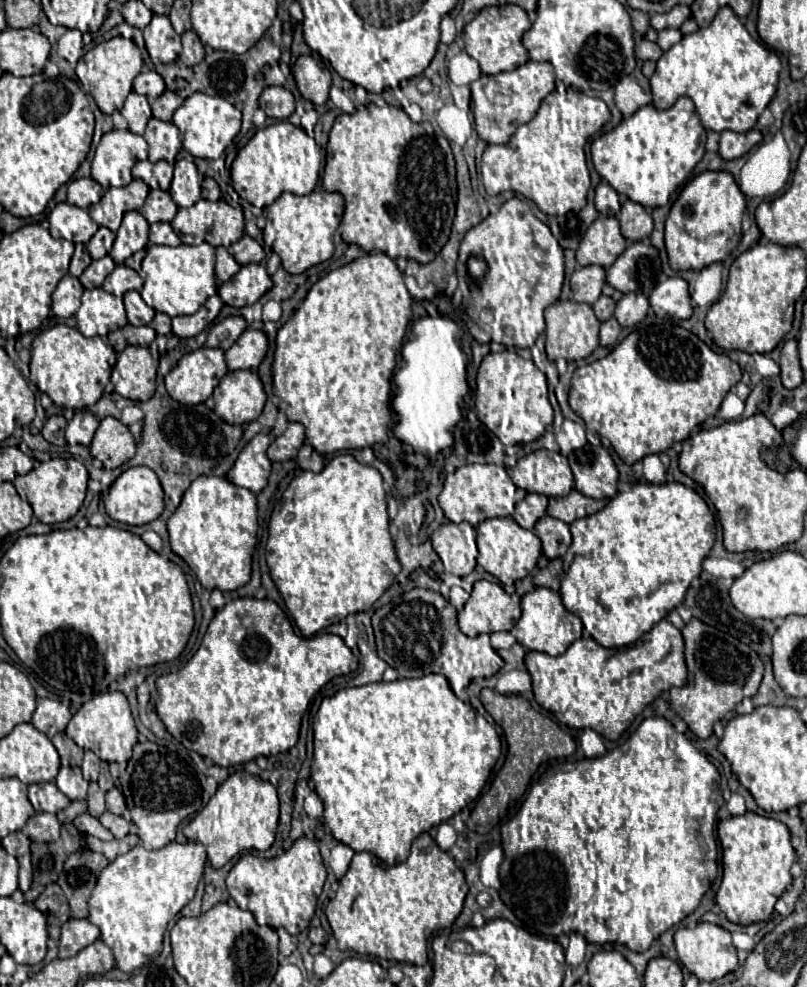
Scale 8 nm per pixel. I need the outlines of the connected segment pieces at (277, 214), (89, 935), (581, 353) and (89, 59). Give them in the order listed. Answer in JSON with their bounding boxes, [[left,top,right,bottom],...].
[[262,191,343,275],[59,919,99,957],[545,301,599,361],[75,37,143,115]]

